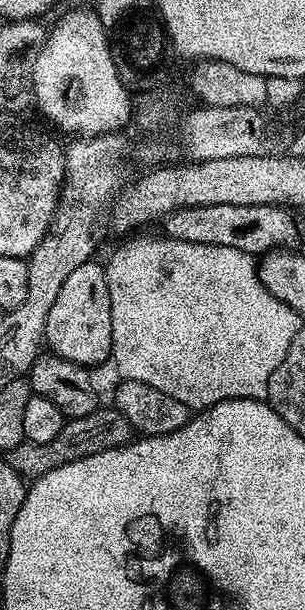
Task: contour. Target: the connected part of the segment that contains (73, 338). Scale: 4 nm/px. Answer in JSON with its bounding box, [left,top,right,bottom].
[44,261,112,368]

